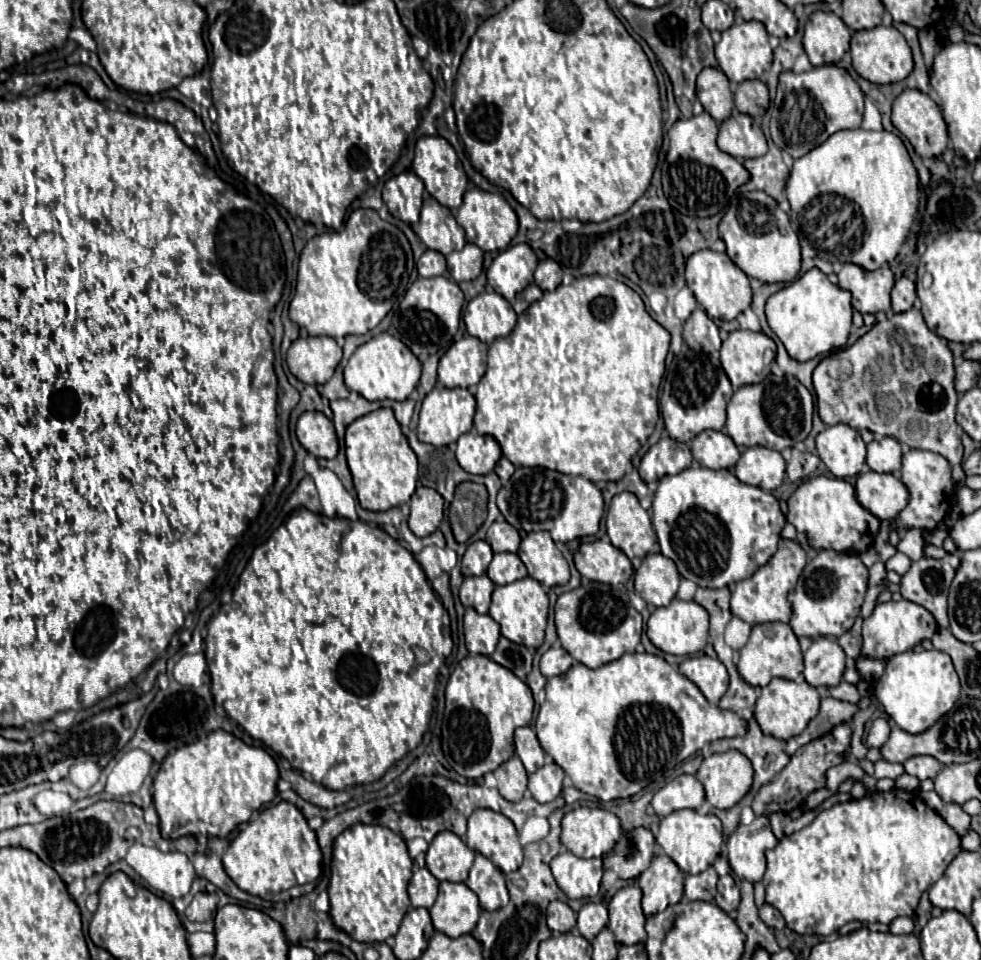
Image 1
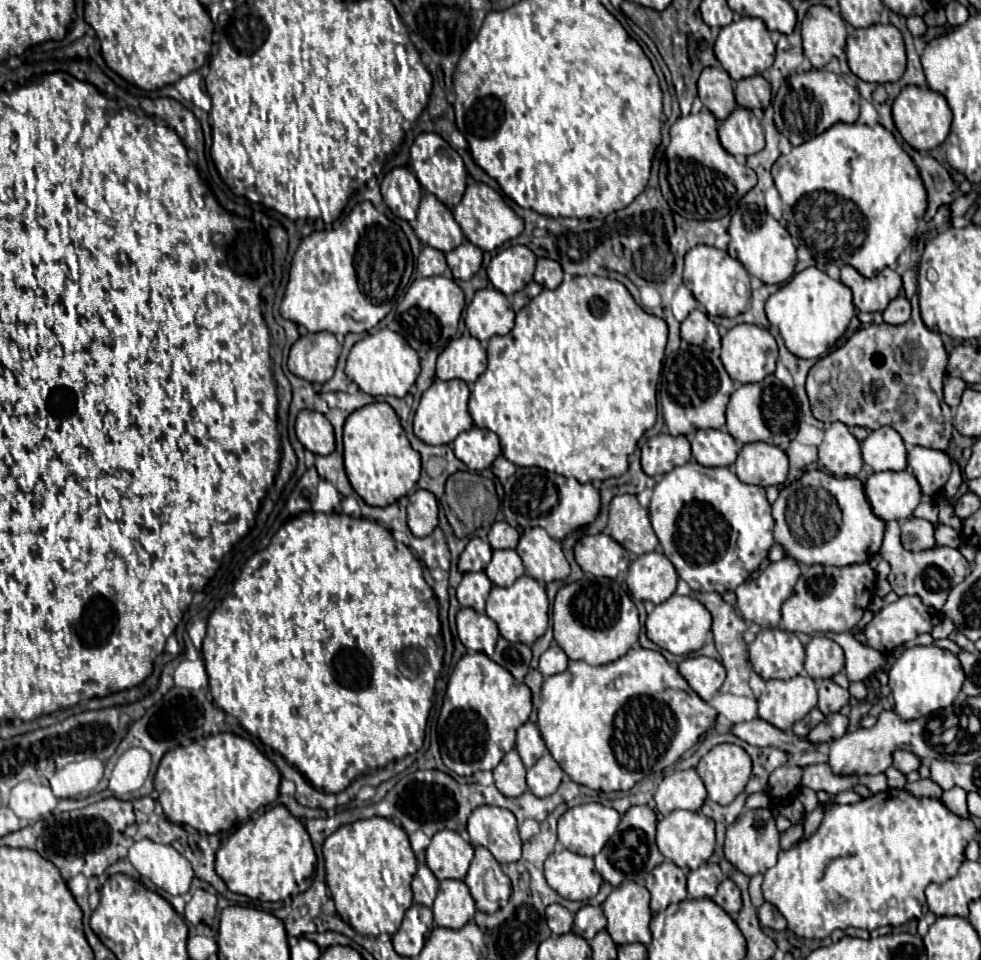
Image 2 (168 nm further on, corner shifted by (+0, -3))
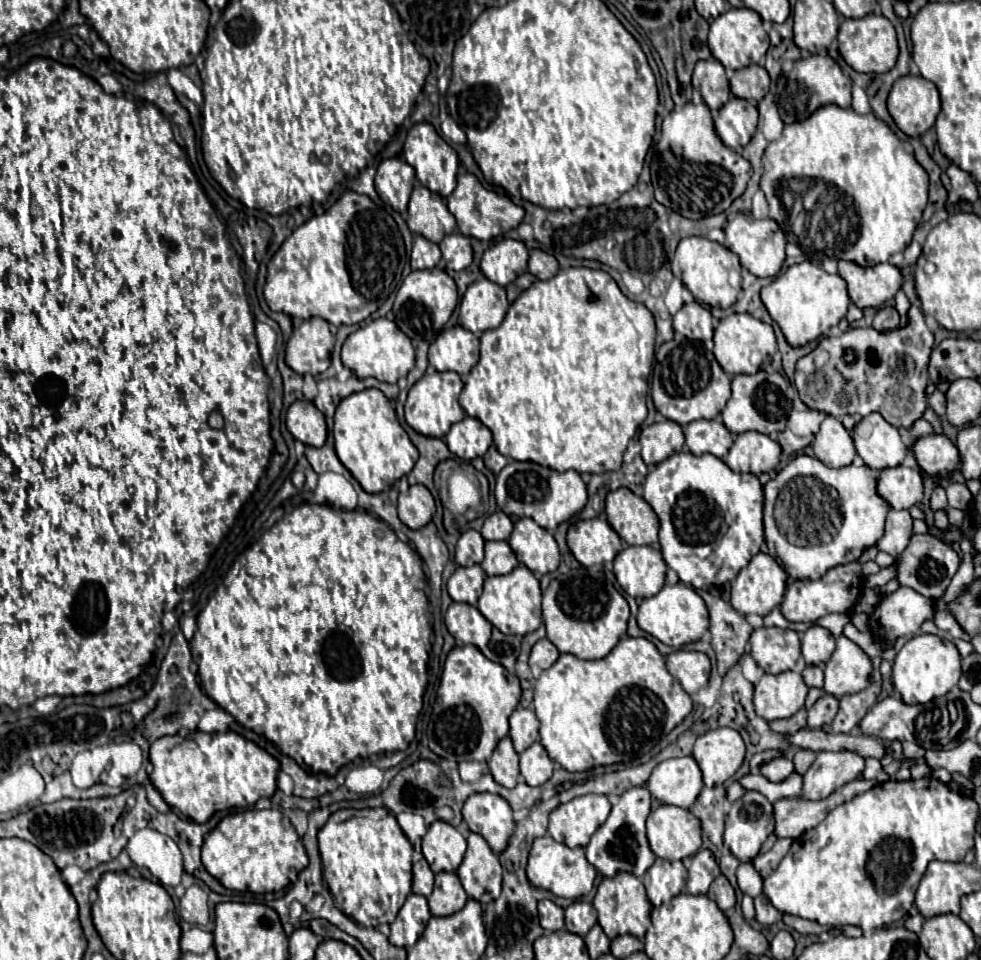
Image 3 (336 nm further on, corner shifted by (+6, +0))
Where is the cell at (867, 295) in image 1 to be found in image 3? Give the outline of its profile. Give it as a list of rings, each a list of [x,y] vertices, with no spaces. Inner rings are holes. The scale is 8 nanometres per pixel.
[[[839,262],[839,276],[847,282],[849,298],[859,308],[879,308],[891,300],[901,288],[903,276],[893,264],[877,264],[871,268]]]

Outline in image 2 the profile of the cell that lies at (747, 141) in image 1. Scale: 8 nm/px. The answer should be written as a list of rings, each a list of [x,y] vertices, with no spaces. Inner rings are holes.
[[[737,107],[725,121],[721,121],[719,139],[731,155],[749,157],[765,147],[761,123],[745,107]]]

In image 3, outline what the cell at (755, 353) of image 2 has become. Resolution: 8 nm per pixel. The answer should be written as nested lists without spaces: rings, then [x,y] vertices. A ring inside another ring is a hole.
[[[731,314],[725,320],[721,320],[719,326],[714,329],[713,342],[713,354],[717,362],[727,374],[733,376],[767,370],[771,354],[777,350],[773,328],[769,324],[763,324],[761,320],[755,320],[751,314]]]

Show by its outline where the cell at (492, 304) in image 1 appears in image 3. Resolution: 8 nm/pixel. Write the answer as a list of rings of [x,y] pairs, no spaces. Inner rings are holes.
[[[481,276],[467,288],[461,298],[459,322],[473,334],[481,334],[485,330],[497,328],[503,322],[507,308],[509,302],[505,288]]]

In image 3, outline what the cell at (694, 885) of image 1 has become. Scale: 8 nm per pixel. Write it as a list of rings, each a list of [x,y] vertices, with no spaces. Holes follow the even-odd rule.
[[[699,850],[691,858],[689,878],[687,878],[687,892],[689,894],[707,894],[711,882],[721,874],[715,856],[709,850]]]

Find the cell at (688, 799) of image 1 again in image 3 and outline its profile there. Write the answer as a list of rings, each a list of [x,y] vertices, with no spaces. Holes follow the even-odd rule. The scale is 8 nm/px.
[[[691,756],[671,758],[655,766],[647,790],[661,804],[689,808],[703,788],[701,770]]]

